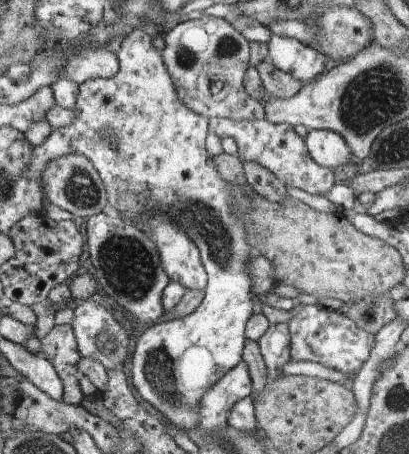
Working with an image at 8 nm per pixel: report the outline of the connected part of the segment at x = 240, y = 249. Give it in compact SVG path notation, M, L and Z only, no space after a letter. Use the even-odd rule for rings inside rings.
M141 27L127 33L117 53L119 71L113 77L95 78L79 86L71 123L53 129L43 143L33 147L24 176L35 180L53 158L69 153L81 154L91 161L105 181L108 202L119 211L121 217L130 221L133 213L141 215L143 212L161 210L179 224L199 248L208 275L206 294L199 307L186 316L146 328L131 349L131 383L137 393L163 416L167 415L176 425L176 430L189 433L199 427L200 403L207 390L242 361L245 330L253 315L255 295L251 291L252 280L245 273L244 263L256 253L248 244L246 227L230 201L227 182L215 169L214 161L207 151L208 119L192 112L179 99L162 52L151 44L154 35L152 30ZM107 128L111 133L102 137L102 129Z

